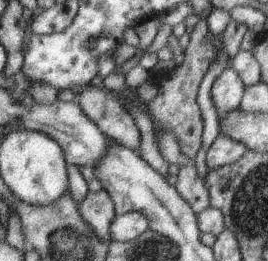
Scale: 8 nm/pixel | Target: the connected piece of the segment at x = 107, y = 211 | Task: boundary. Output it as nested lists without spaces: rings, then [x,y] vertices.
[[[108,190],[89,192],[79,205],[83,218],[94,228],[94,231],[104,241],[113,240],[111,225],[116,217],[116,204]]]

